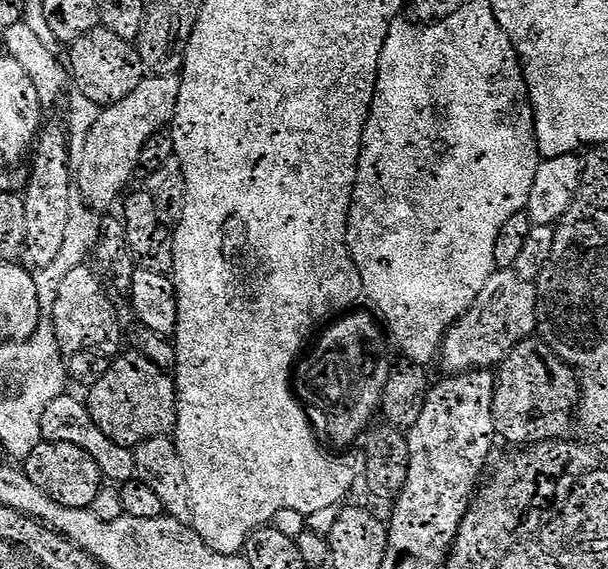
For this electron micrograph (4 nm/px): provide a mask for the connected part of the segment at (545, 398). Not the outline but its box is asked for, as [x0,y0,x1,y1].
[492,340,580,444]

